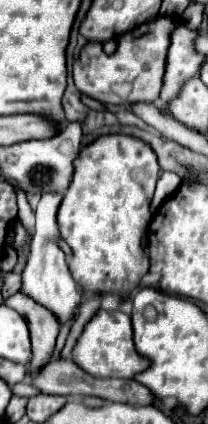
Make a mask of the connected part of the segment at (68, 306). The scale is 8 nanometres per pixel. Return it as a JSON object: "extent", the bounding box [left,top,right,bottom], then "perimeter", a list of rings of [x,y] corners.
{"extent":[21,194,81,324],"perimeter":[[[43,194],[39,200],[39,206],[35,210],[35,234],[29,246],[29,256],[27,256],[27,264],[23,268],[23,286],[21,292],[25,292],[25,296],[37,300],[37,304],[41,304],[43,308],[49,308],[53,314],[57,314],[59,324],[65,324],[69,320],[73,320],[77,316],[77,310],[81,306],[81,292],[67,268],[67,260],[65,254],[57,248],[55,240],[59,236],[57,230],[57,208],[61,204],[61,194]]]}

